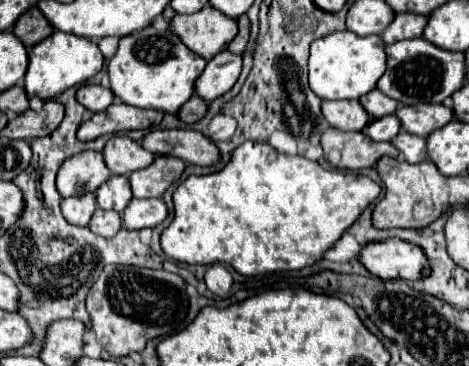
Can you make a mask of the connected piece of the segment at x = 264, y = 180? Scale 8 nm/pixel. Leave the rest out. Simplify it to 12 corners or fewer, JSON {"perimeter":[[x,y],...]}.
{"perimeter":[[242,143],[174,191],[170,259],[314,265],[380,195]]}

